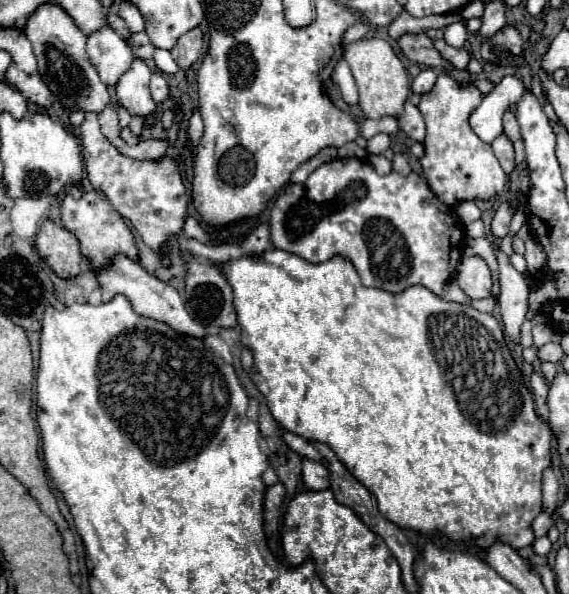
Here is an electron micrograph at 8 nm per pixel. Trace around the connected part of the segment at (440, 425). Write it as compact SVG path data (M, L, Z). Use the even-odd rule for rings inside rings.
M270 248L260 256L228 260L220 268L234 290L234 308L238 326L242 328L242 344L252 350L254 356L252 380L266 396L274 420L302 438L318 440L330 446L350 474L354 474L354 478L358 478L358 482L362 482L370 494L376 496L378 510L386 520L424 534L444 532L452 540L466 540L474 546L478 546L474 538L486 538L486 542L502 538L502 542L510 542L510 546L518 548L534 542L530 522L542 512L542 470L550 466L552 432L550 426L536 416L534 398L522 382L522 372L512 360L504 342L502 326L494 316L478 312L472 306L446 302L424 286L410 286L398 294L382 288L368 288L360 282L354 264L342 256L332 256L322 264L312 264L296 254Z

